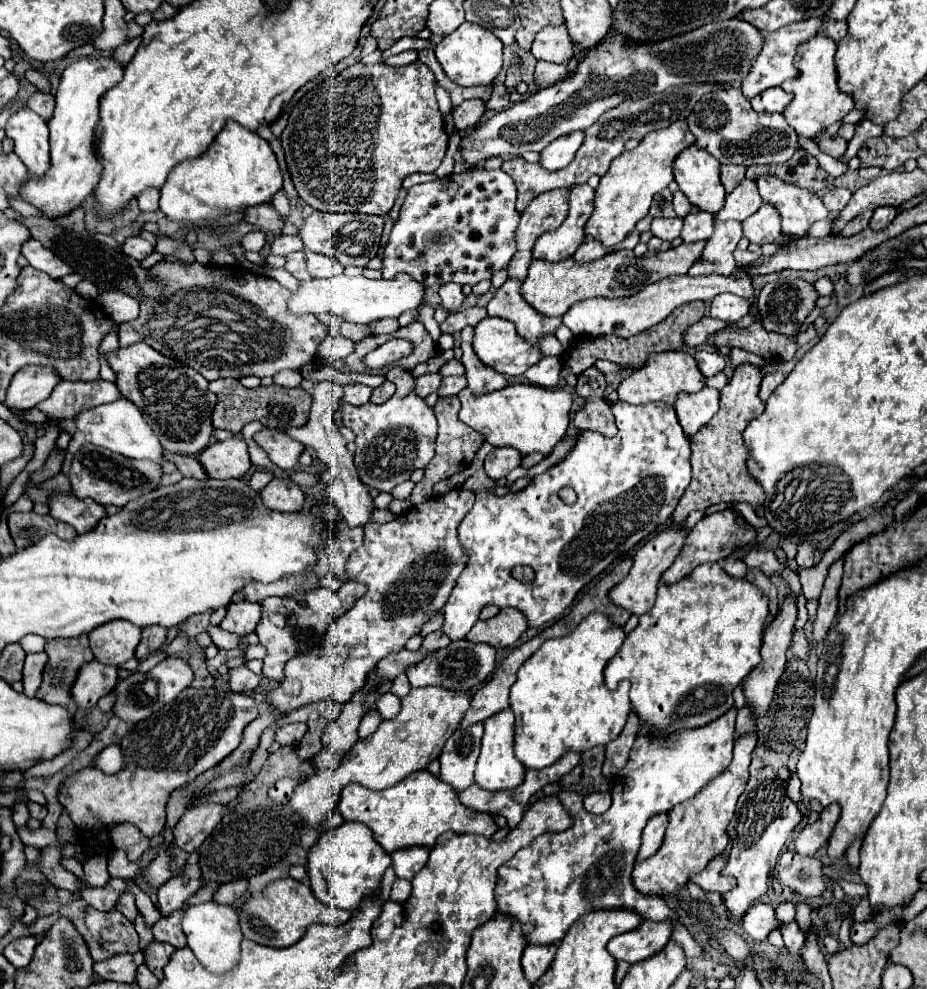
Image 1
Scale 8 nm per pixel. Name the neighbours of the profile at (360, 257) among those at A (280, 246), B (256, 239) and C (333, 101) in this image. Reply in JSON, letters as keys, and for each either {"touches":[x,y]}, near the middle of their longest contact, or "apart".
{"A":{"touches":[301,240]},"B":"apart","C":{"touches":[348,211]}}

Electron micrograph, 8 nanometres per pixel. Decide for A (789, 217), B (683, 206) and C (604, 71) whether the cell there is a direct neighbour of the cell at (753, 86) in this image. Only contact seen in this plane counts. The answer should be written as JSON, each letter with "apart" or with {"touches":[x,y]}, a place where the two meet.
{"A":"apart","B":"apart","C":{"touches":[754,60]}}

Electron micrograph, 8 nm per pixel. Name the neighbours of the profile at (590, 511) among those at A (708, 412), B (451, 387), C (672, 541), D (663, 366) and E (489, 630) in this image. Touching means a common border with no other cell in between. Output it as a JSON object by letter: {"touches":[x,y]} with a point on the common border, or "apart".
{"A":{"touches":[679,422]},"B":"apart","C":{"touches":[643,541]},"D":{"touches":[645,403]},"E":{"touches":[519,612]}}

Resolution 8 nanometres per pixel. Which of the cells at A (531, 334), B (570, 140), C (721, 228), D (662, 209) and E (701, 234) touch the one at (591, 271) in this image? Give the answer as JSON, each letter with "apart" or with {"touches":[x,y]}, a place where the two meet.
{"A":{"touches":[533,307]},"B":"apart","C":{"touches":[697,260]},"D":"apart","E":{"touches":[694,242]}}

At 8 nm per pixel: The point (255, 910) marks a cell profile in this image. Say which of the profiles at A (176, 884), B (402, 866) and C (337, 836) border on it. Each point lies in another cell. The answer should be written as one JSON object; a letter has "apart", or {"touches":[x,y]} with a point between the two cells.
{"A":"apart","B":"apart","C":{"touches":[326,903]}}

